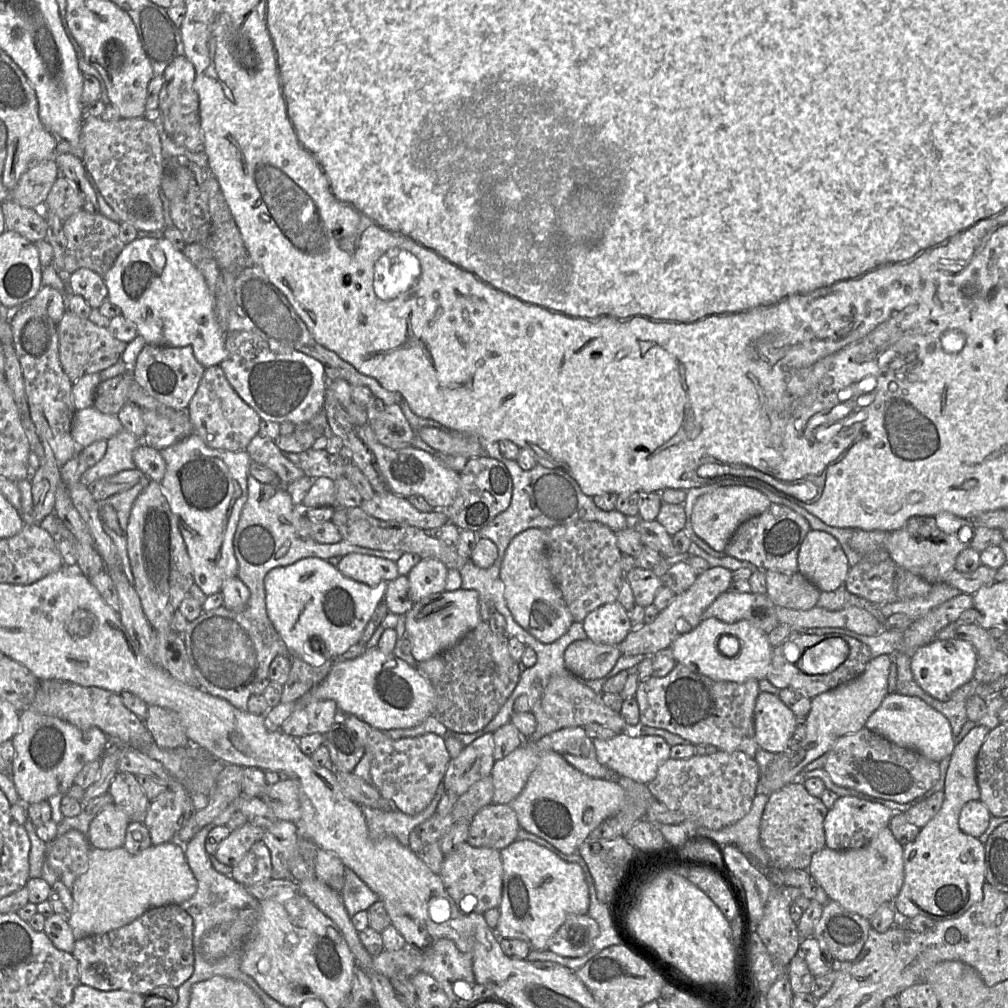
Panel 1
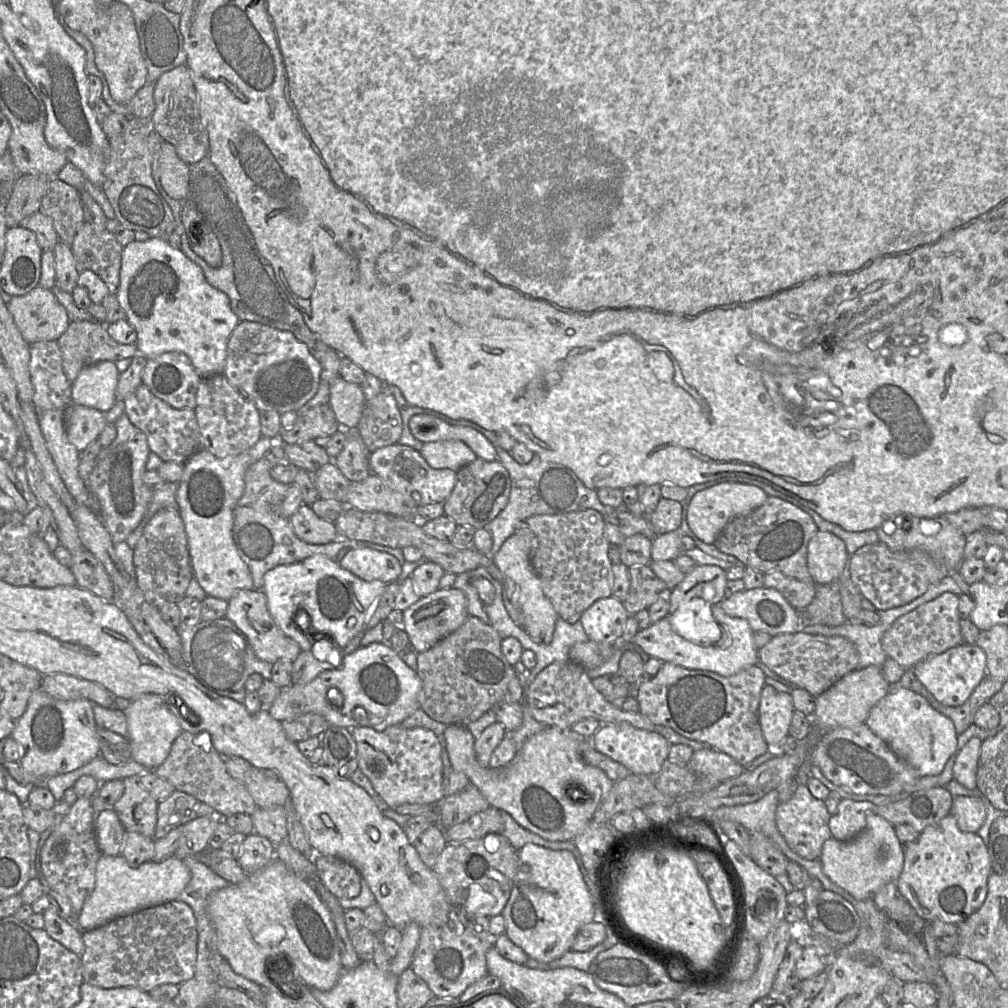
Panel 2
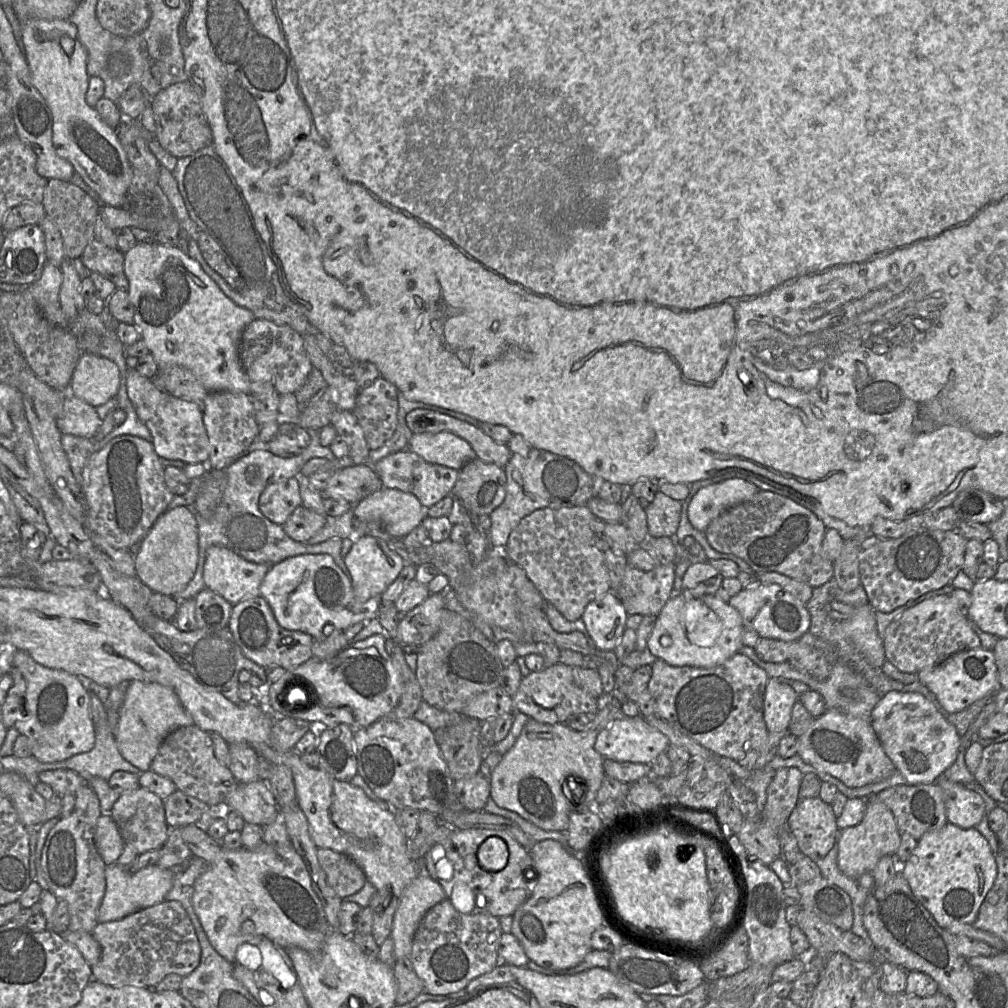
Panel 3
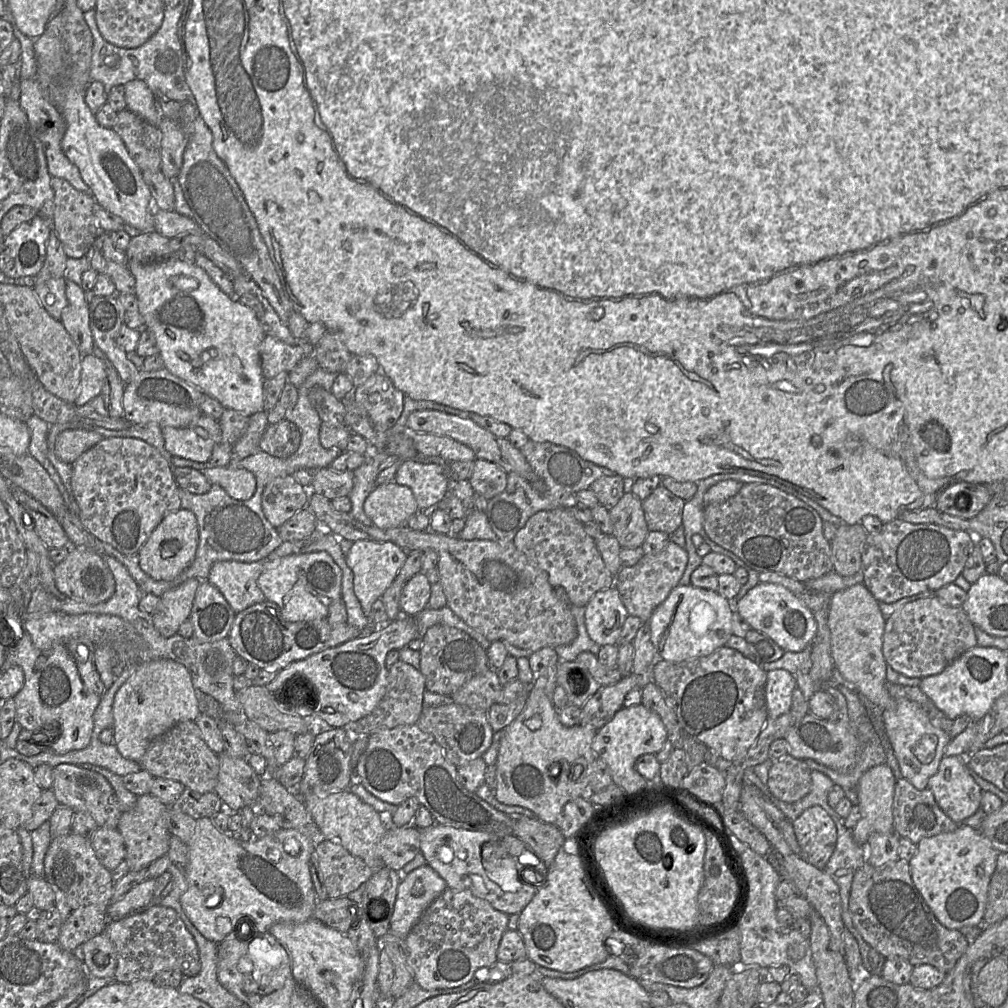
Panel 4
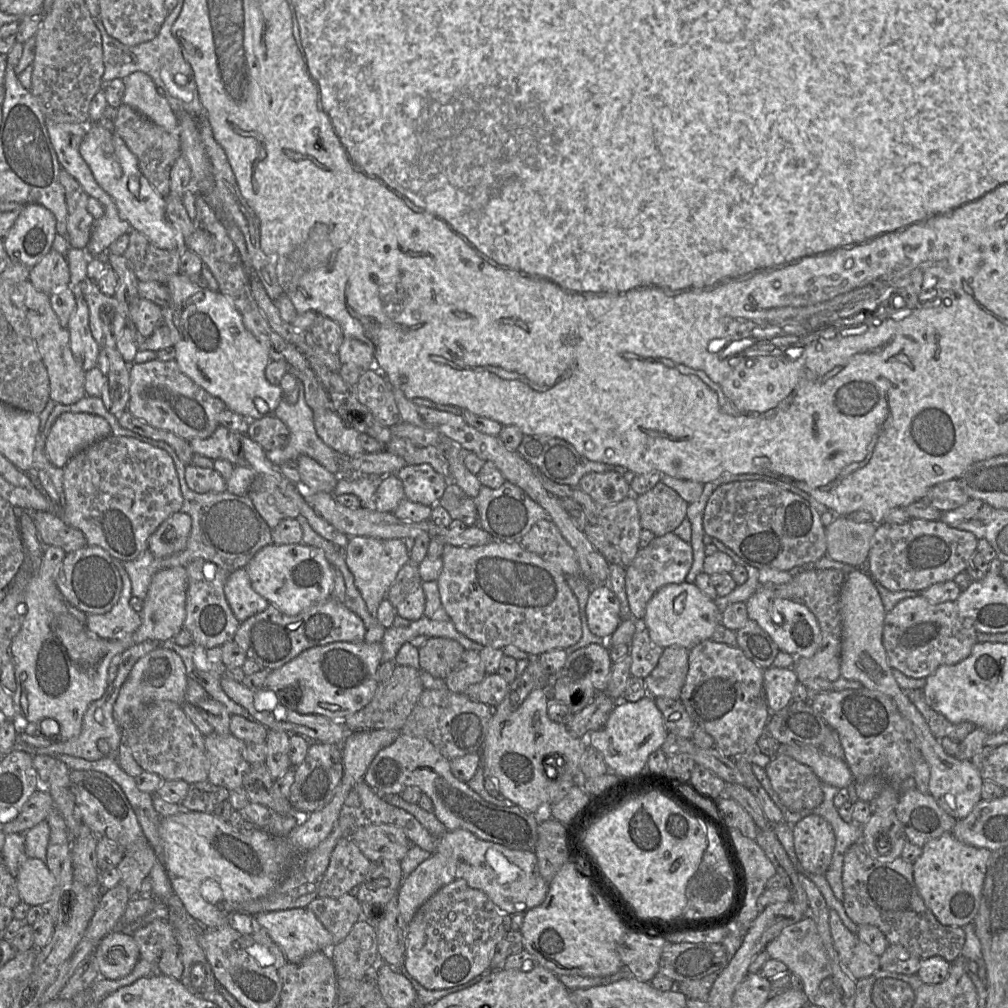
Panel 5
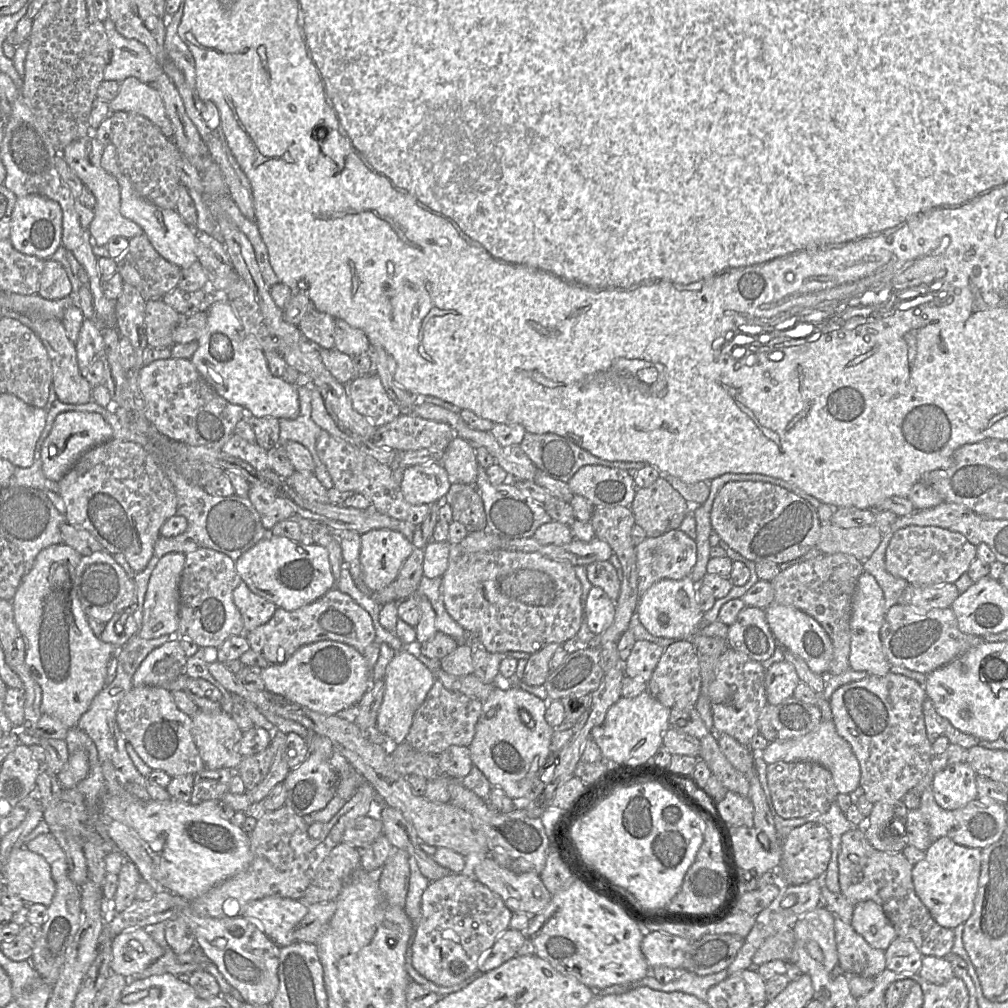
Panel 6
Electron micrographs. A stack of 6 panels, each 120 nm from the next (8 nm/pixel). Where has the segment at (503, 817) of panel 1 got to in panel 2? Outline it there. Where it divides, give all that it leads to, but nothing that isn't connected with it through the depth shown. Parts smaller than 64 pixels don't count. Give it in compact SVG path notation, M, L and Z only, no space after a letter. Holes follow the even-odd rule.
M489 807L472 816L469 820L443 831L446 843L461 843L465 840L484 838L487 834L500 834L504 822L499 809Z

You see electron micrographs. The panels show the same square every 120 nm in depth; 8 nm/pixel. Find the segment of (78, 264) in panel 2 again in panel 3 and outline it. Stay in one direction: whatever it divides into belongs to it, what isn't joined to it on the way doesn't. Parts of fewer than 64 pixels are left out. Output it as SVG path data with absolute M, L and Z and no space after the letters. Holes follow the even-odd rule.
M94 238L80 257L84 266L110 280L116 290L128 291L129 282L124 272L124 253L118 248L109 248Z

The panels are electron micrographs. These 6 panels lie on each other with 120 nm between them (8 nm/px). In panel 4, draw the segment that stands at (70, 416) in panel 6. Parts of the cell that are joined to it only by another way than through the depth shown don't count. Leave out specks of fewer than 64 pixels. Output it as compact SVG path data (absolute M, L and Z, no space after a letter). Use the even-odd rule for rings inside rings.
M67 429L56 438L55 454L63 462L72 464L102 439L103 436L94 430Z

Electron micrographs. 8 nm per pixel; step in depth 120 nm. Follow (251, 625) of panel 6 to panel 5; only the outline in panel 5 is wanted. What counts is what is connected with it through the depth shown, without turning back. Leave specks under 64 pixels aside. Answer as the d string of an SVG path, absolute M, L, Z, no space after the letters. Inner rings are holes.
M245 568L234 570L229 574L224 586L224 594L240 623L264 611L270 604L253 590Z

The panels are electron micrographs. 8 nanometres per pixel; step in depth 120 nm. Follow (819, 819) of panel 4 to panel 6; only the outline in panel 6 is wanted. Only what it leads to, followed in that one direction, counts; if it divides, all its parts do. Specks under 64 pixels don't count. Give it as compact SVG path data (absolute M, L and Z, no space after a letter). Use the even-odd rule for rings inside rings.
M808 822L793 828L783 845L781 883L801 885L822 879L831 855L831 835L825 826Z

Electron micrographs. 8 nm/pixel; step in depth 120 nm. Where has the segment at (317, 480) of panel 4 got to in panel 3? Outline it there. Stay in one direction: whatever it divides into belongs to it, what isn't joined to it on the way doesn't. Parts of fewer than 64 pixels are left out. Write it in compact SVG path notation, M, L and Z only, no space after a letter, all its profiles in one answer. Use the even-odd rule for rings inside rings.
M348 465L333 472L323 495L355 505L383 487L371 465Z

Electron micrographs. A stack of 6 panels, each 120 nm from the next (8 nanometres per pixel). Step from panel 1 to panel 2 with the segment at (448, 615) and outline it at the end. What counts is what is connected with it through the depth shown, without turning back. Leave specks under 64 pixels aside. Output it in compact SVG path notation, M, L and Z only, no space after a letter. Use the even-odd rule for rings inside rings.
M453 587L438 589L421 597L416 603L403 611L403 616L404 630L413 644L415 652L424 652L464 623L469 616L467 598L463 591Z

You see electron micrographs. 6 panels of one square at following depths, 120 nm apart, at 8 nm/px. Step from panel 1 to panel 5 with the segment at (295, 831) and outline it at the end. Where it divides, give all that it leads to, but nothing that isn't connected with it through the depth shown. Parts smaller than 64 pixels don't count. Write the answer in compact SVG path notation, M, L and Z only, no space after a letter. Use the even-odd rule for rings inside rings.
M215 732L204 737L209 761L208 780L229 791L242 787L243 777L251 765L244 758L245 742L232 734Z

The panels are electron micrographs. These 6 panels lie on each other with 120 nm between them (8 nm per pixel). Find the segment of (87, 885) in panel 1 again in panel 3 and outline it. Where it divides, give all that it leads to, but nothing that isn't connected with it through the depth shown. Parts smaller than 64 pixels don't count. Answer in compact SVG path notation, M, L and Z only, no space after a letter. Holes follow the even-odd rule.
M112 864L105 868L105 881L105 893L97 913L98 923L117 921L161 903L173 885L173 875L170 869L156 865L132 873L127 868Z

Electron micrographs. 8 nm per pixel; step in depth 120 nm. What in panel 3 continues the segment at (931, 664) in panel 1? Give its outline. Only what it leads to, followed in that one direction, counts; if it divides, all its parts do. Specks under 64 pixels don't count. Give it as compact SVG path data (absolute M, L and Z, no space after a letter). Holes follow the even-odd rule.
M981 646L957 652L933 668L919 671L917 677L935 695L947 714L960 712L979 699L994 696L1002 688L994 654Z

